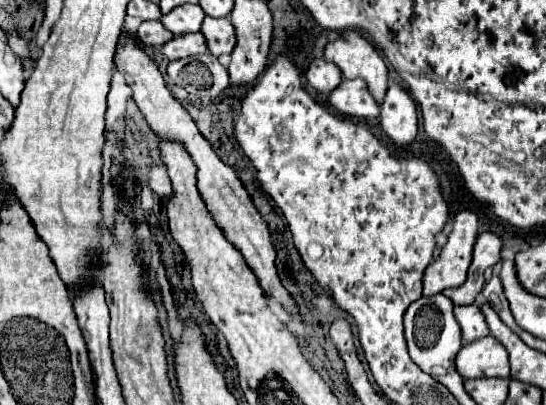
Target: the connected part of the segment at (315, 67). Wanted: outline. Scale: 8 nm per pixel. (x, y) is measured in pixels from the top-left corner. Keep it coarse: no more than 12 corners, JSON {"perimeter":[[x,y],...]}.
{"perimeter":[[314,59],[306,79],[318,93],[340,85],[342,71],[326,59]]}

